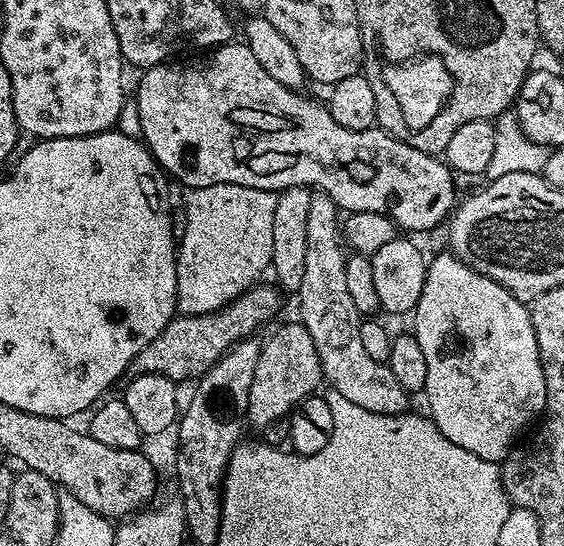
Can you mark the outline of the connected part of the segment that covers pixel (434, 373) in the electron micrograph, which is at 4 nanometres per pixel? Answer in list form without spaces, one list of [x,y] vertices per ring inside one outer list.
[[[396,236],[371,256],[374,288],[378,291],[381,310],[385,314],[408,313],[416,305],[414,336],[426,354],[426,383],[422,393],[428,396],[427,412],[438,431],[442,431],[450,443],[458,443],[458,447],[466,447],[466,451],[482,459],[503,462],[517,444],[516,436],[532,420],[535,422],[548,404],[546,375],[542,371],[529,306],[506,291],[506,287],[494,283],[494,279],[459,261],[451,251],[438,254],[427,269],[423,251],[406,238]]]

